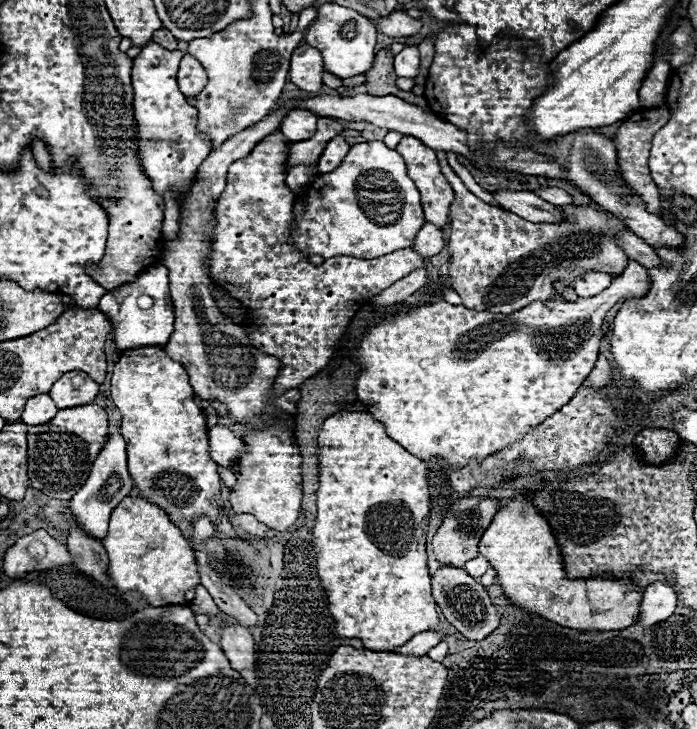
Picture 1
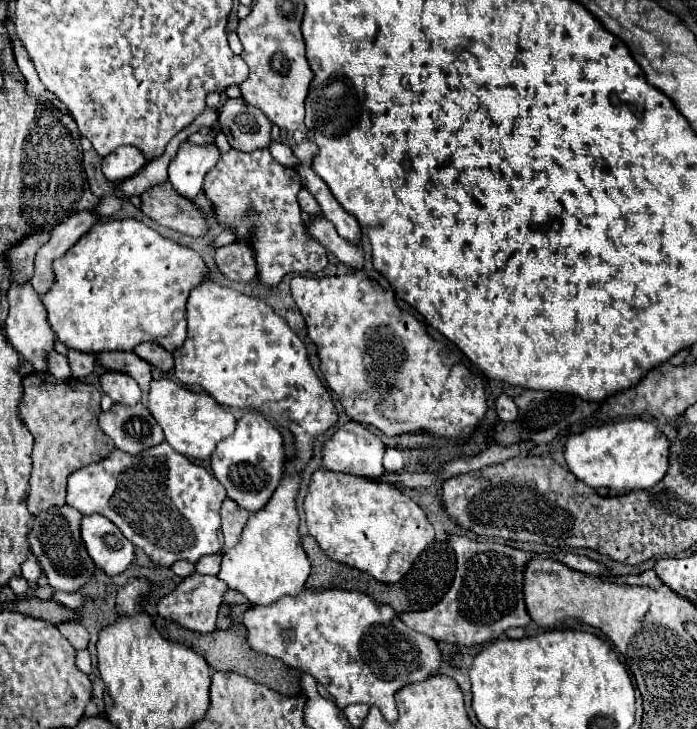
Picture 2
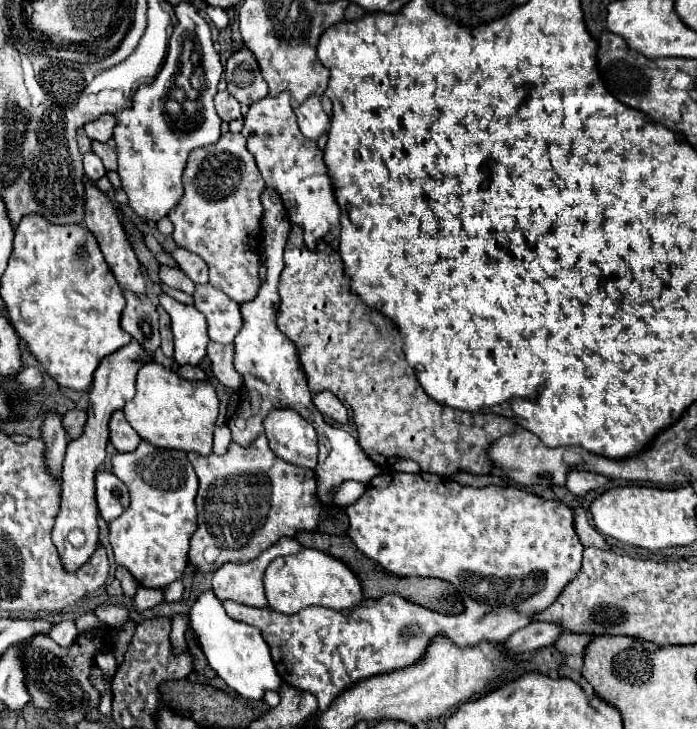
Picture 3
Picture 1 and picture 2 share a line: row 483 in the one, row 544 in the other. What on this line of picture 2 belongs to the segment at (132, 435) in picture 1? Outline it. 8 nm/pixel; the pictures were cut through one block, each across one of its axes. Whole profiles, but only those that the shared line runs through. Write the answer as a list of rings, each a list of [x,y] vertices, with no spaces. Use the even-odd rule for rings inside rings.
[[[162,442],[162,444],[158,444],[158,446],[152,446],[152,448],[142,450],[140,454],[128,454],[128,452],[120,452],[118,448],[114,448],[104,460],[94,462],[94,464],[88,464],[88,466],[84,466],[84,468],[72,472],[70,478],[68,478],[68,496],[66,496],[66,502],[68,502],[70,506],[74,506],[78,512],[82,512],[84,516],[86,516],[86,514],[102,514],[102,516],[106,516],[110,522],[114,522],[114,524],[120,528],[120,532],[122,532],[136,548],[144,550],[146,556],[148,556],[156,566],[166,566],[166,568],[170,568],[170,566],[172,566],[174,562],[178,562],[178,560],[188,560],[188,562],[192,562],[192,564],[196,564],[202,556],[216,554],[216,552],[220,550],[220,540],[218,540],[220,514],[218,514],[218,510],[220,510],[220,504],[222,504],[224,498],[226,498],[226,490],[222,488],[222,484],[220,484],[206,468],[202,468],[202,466],[198,466],[196,462],[192,462],[190,458],[186,458],[186,456],[182,456],[182,454],[178,454],[178,452],[174,452],[168,442]]]

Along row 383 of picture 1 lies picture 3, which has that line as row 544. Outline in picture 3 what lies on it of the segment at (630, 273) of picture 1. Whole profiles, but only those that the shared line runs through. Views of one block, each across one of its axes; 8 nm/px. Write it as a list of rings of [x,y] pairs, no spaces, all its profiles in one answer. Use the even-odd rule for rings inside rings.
[[[382,472],[378,474],[374,480],[370,480],[370,484],[366,486],[366,492],[346,508],[346,514],[350,518],[350,528],[348,528],[348,536],[354,540],[354,544],[372,560],[376,560],[378,564],[382,564],[388,572],[396,574],[396,576],[432,576],[432,578],[444,578],[454,584],[464,600],[466,610],[462,614],[454,616],[445,615],[439,612],[434,612],[422,606],[416,606],[404,598],[378,598],[378,600],[364,600],[358,608],[354,610],[346,610],[346,612],[334,612],[330,608],[322,608],[322,606],[310,606],[304,608],[302,612],[296,612],[292,616],[282,614],[282,612],[274,612],[270,608],[252,608],[252,606],[244,606],[238,602],[222,602],[224,610],[228,612],[230,618],[258,626],[262,630],[264,640],[268,642],[270,650],[272,650],[272,660],[276,664],[276,670],[280,674],[280,678],[286,684],[294,684],[296,688],[302,688],[306,692],[312,692],[318,698],[318,708],[326,710],[328,704],[350,684],[374,676],[374,674],[382,674],[382,672],[392,672],[404,666],[414,664],[414,660],[418,660],[418,656],[422,656],[422,652],[426,650],[426,644],[430,644],[430,640],[438,634],[448,636],[450,640],[456,640],[458,646],[468,646],[468,644],[478,644],[482,640],[488,642],[504,642],[508,640],[508,636],[512,636],[516,630],[526,628],[528,624],[534,622],[534,616],[544,612],[550,604],[554,604],[558,600],[558,596],[562,594],[562,590],[568,586],[568,582],[572,582],[578,574],[578,570],[582,568],[582,554],[584,554],[584,546],[574,530],[574,512],[560,500],[544,500],[538,496],[532,496],[528,492],[524,492],[518,486],[486,486],[486,488],[470,488],[470,486],[460,486],[458,482],[454,482],[452,478],[444,478],[438,474],[430,474],[430,472],[418,472],[418,474],[404,474],[404,472]]]

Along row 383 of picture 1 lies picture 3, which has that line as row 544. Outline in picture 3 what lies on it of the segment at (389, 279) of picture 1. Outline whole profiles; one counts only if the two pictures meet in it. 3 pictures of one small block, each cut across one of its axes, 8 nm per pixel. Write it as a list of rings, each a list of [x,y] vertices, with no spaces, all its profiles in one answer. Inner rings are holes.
[[[284,536],[282,540],[278,540],[278,544],[274,544],[272,548],[268,548],[266,552],[262,552],[262,556],[258,556],[258,560],[252,560],[248,564],[224,564],[220,566],[216,572],[214,572],[214,578],[212,578],[212,588],[218,596],[218,600],[232,600],[232,602],[238,602],[238,604],[246,604],[246,606],[254,606],[254,608],[268,608],[268,600],[266,600],[266,594],[264,594],[264,572],[268,568],[268,564],[282,556],[282,554],[296,554],[300,552],[304,546],[296,540],[296,538],[288,538]]]

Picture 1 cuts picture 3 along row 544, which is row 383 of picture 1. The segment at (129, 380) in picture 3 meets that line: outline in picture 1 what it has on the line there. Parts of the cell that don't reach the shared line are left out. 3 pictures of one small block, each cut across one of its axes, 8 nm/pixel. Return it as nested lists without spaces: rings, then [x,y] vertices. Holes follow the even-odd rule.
[[[84,372],[64,374],[50,390],[50,396],[58,408],[74,408],[82,404],[92,404],[96,394],[98,394],[98,384]]]

